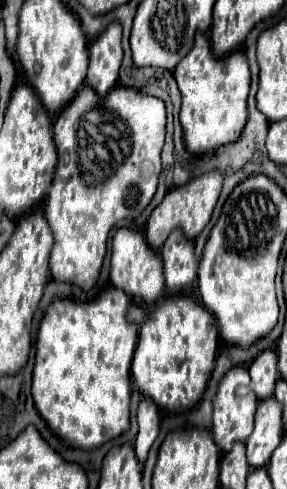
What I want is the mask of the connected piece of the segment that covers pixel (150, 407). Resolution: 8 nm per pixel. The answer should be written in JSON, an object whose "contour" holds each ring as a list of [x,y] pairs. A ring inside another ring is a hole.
{"contour":[[[143,398],[137,410],[137,422],[139,422],[139,434],[135,440],[135,454],[137,454],[137,460],[143,464],[149,454],[149,448],[153,446],[159,434],[159,408],[153,400]]]}

